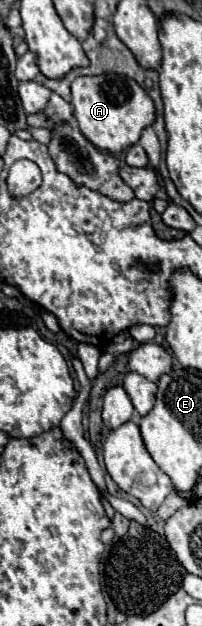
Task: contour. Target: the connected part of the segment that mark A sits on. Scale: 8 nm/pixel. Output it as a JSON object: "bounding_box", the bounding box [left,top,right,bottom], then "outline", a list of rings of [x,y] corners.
{"bounding_box":[71,73,155,153],"outline":[[[115,73],[77,77],[71,83],[71,105],[81,133],[93,145],[109,153],[119,153],[129,145],[135,145],[143,129],[155,121],[151,97],[137,85],[137,81]]]}

